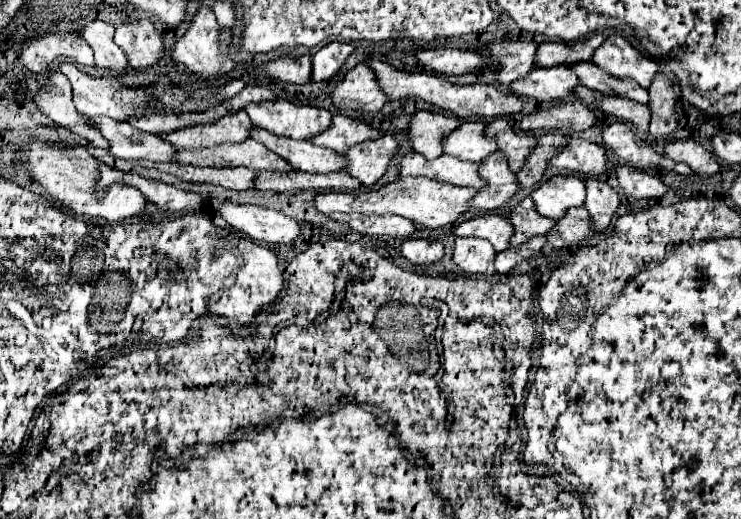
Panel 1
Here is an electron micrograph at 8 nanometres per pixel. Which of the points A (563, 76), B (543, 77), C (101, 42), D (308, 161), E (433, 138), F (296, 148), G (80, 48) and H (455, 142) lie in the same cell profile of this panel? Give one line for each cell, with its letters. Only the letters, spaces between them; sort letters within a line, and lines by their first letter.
A B
C
D F
E
G
H

